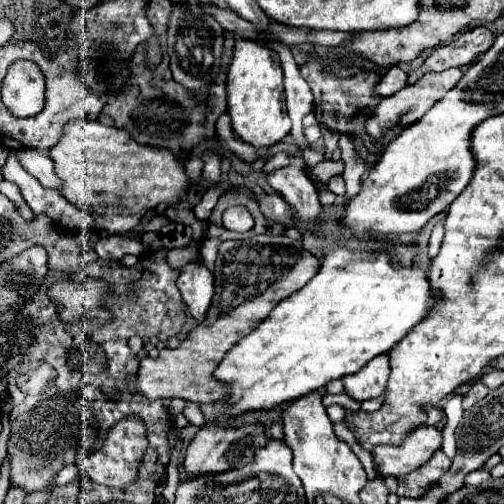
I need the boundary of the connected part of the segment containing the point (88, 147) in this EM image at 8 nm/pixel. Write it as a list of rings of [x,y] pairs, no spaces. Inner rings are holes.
[[[73,120],[65,126],[61,140],[49,150],[55,172],[63,180],[61,194],[89,212],[95,228],[107,234],[125,234],[133,230],[147,210],[159,204],[175,204],[193,182],[187,178],[183,162],[169,148],[149,148],[131,140],[129,132],[117,126],[105,126],[97,120]]]

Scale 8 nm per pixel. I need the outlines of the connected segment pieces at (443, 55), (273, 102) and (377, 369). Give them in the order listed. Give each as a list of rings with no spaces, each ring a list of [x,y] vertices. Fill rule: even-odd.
[[[475,26],[473,30],[459,34],[451,44],[435,48],[421,68],[407,74],[407,85],[415,84],[425,72],[443,72],[447,68],[471,64],[491,46],[493,46],[491,30],[487,26]]]
[[[237,40],[233,50],[233,62],[227,72],[227,112],[231,126],[247,144],[261,148],[281,142],[289,130],[291,120],[285,112],[285,88],[283,68],[277,60],[277,52],[257,40]]]
[[[377,356],[377,360],[371,360],[361,368],[361,372],[355,372],[353,376],[341,378],[345,384],[345,392],[355,398],[357,402],[377,398],[385,392],[389,378],[389,358]]]

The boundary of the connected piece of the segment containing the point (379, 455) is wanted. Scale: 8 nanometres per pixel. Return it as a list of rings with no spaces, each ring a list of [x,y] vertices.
[[[421,426],[413,430],[403,444],[399,446],[381,446],[373,450],[375,468],[383,476],[403,476],[411,470],[419,468],[433,456],[433,452],[441,450],[443,434],[435,426]]]

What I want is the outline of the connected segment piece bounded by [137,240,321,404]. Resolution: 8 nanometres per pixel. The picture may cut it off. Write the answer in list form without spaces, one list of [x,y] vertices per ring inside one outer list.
[[[225,240],[215,260],[215,296],[203,322],[199,322],[177,348],[163,348],[159,356],[143,358],[137,388],[147,400],[185,398],[195,404],[217,402],[227,396],[225,384],[213,378],[213,370],[243,336],[247,336],[289,294],[303,288],[321,268],[321,260],[301,248],[259,244],[255,240]]]

